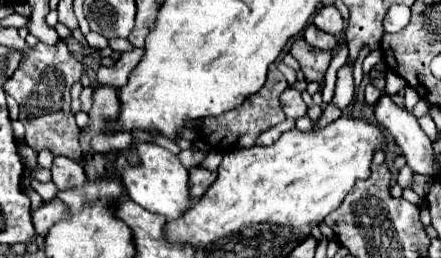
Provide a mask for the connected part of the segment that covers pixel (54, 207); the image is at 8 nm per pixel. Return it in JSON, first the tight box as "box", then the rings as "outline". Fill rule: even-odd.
{"box":[33,199,67,235],"outline":[[[53,199],[53,201],[47,201],[41,209],[37,209],[37,213],[33,215],[33,225],[35,225],[35,231],[39,235],[45,235],[49,231],[49,227],[59,221],[59,219],[65,219],[67,217],[67,211],[65,207]]]}

